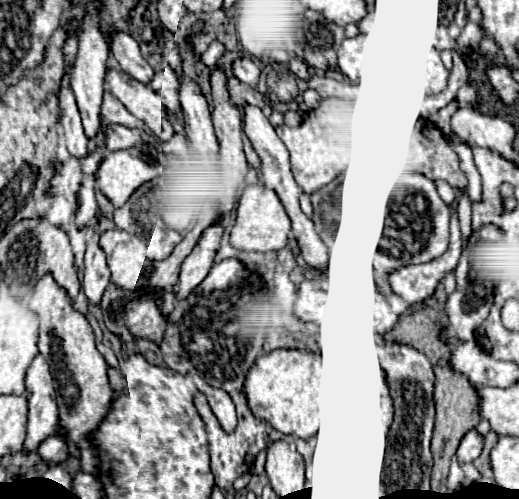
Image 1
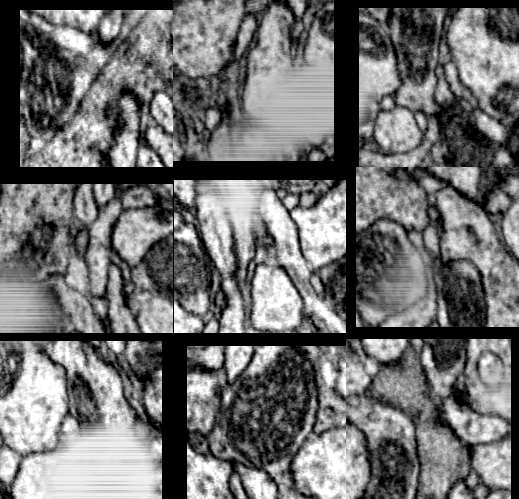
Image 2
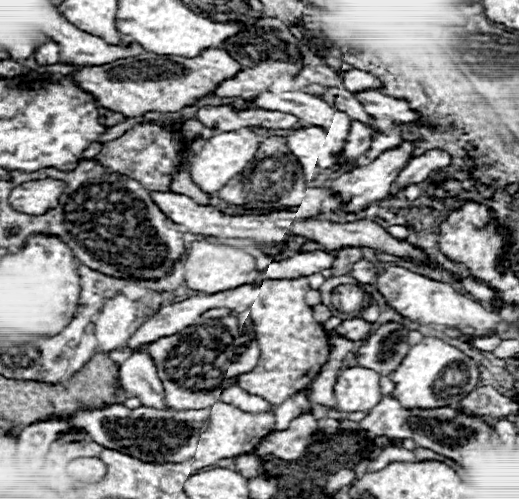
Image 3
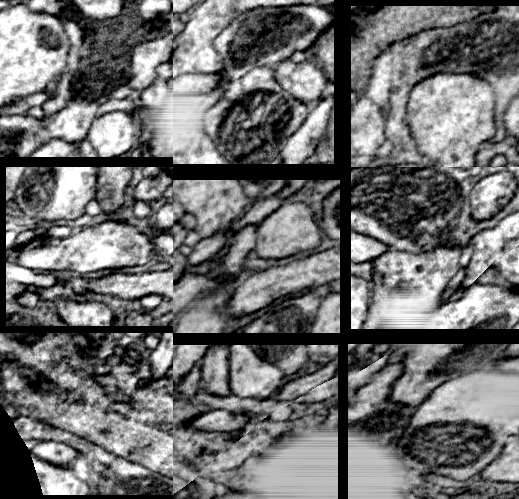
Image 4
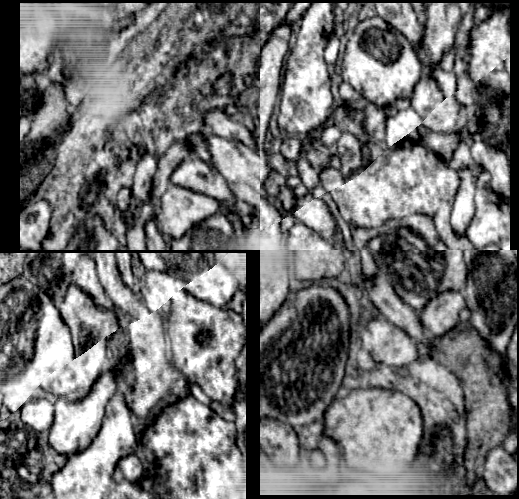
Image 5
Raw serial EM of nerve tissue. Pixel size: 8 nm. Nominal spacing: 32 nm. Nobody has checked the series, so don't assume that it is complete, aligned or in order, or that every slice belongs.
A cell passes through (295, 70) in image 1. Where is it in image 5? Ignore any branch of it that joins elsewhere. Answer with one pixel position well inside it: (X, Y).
(349, 148)

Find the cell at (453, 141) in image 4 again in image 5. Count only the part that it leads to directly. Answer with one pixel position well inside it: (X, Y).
(379, 430)

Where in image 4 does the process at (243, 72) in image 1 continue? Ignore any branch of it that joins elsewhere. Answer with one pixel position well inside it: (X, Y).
(165, 245)

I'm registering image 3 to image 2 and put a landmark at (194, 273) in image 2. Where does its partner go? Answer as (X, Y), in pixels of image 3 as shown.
(260, 196)

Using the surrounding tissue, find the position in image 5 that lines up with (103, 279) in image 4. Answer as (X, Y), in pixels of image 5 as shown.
(273, 76)

